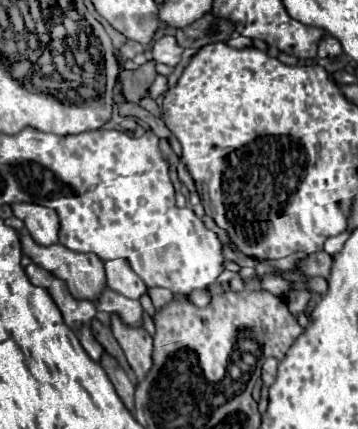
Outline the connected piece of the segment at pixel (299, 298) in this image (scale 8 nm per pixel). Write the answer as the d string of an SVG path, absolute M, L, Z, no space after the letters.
M290 290L290 292L286 294L288 310L290 310L294 316L298 316L298 314L306 308L308 300L310 300L310 292L308 292L308 290Z

